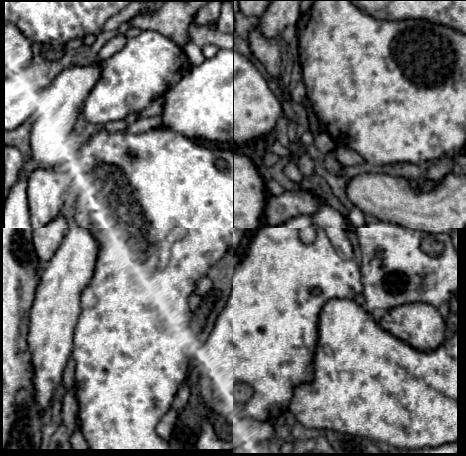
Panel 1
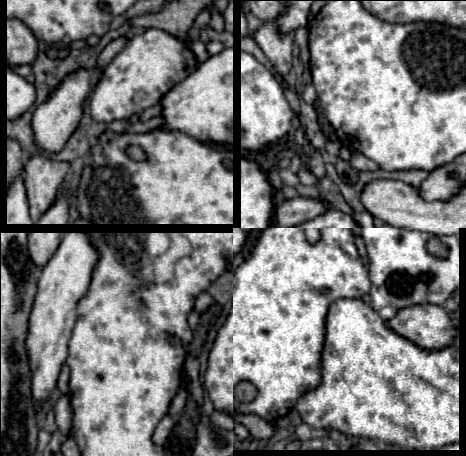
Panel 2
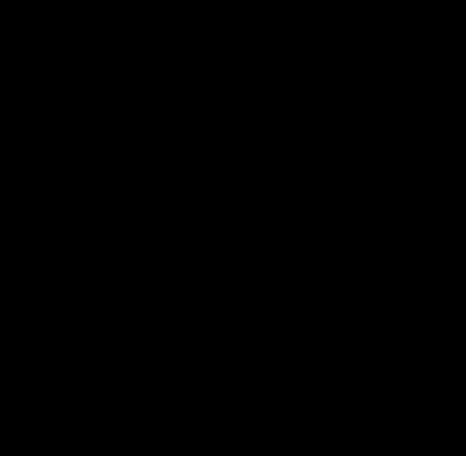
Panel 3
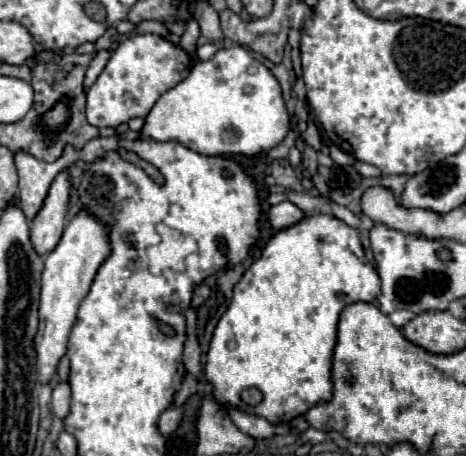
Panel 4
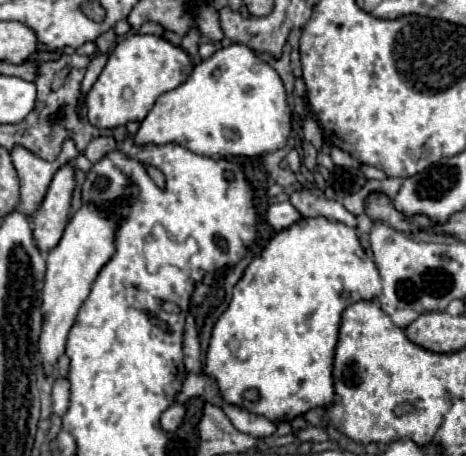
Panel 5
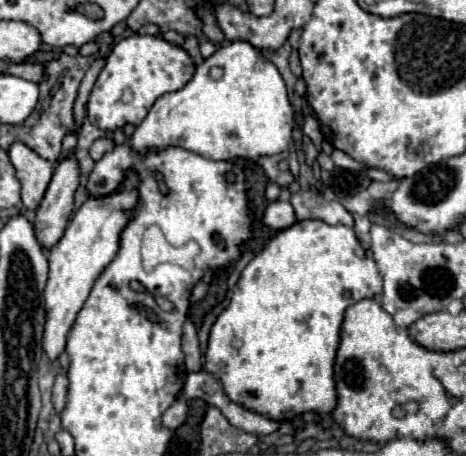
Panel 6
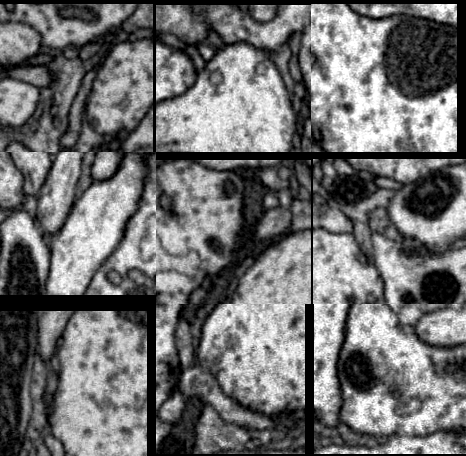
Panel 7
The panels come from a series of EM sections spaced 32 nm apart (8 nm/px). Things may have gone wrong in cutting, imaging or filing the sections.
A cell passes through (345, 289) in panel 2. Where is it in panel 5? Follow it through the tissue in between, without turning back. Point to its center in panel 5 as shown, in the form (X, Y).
(280, 335)

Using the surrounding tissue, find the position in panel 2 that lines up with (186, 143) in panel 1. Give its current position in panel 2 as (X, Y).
(192, 141)

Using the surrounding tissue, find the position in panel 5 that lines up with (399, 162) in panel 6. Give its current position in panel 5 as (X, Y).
(399, 162)

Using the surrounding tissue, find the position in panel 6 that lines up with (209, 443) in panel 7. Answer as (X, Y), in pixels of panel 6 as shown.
(215, 446)

